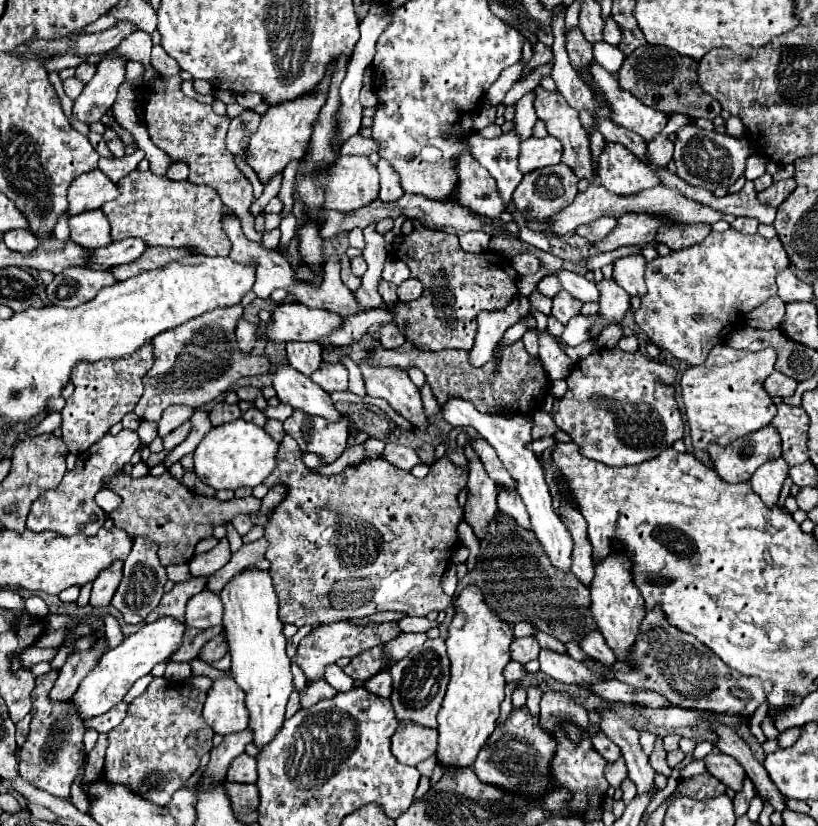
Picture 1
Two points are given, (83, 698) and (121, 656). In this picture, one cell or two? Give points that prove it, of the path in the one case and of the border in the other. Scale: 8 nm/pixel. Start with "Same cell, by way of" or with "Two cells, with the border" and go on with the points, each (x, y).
Same cell, by way of (107, 678)

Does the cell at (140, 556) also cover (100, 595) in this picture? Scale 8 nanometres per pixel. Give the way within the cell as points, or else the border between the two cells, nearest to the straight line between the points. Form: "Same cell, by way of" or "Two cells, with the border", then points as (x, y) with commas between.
Two cells, with the border (111, 605), (113, 596), (115, 595), (115, 592), (117, 591), (117, 588), (119, 587), (119, 584), (122, 580), (122, 567), (124, 561)

